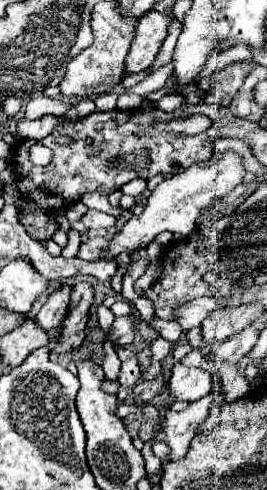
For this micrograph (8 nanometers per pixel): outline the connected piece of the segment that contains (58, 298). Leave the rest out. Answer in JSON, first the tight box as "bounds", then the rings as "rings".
{"bounds":[36,284,72,332],"rings":[[[62,284],[48,296],[48,300],[44,302],[42,310],[36,316],[36,322],[44,330],[48,330],[48,332],[54,330],[60,324],[60,320],[66,316],[68,308],[70,308],[70,292],[72,292],[72,288],[68,284]]]}

